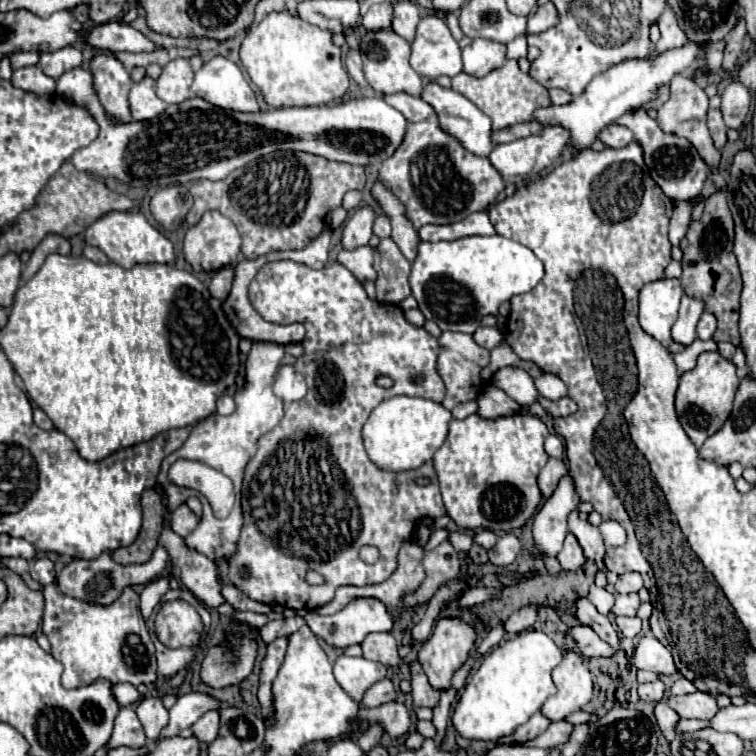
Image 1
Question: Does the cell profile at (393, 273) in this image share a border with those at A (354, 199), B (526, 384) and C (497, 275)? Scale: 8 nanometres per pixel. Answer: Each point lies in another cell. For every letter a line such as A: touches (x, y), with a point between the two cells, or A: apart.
A: apart
B: apart
C: touches (408, 279)

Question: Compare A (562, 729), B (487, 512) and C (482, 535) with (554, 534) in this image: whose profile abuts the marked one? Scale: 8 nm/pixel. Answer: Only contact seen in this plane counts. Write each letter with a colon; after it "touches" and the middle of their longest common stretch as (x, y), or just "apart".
A: apart
B: touches (537, 508)
C: apart

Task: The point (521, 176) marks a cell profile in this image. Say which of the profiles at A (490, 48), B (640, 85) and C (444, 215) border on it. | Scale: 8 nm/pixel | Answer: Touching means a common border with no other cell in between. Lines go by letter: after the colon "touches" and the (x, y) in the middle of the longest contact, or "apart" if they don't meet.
A: apart
B: touches (563, 127)
C: touches (495, 167)

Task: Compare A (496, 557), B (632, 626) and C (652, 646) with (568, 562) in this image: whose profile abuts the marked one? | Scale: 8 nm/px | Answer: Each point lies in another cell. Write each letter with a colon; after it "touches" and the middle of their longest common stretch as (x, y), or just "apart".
A: apart
B: apart
C: apart

